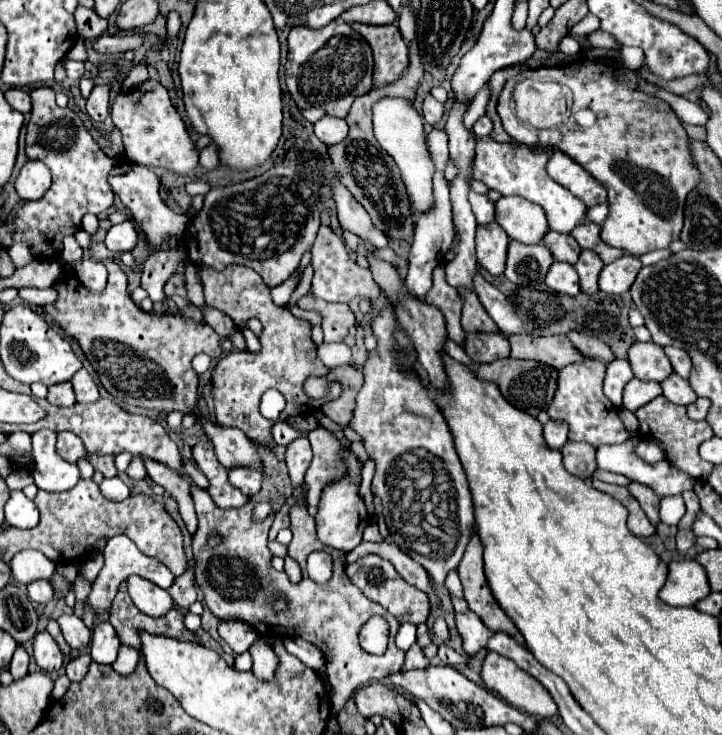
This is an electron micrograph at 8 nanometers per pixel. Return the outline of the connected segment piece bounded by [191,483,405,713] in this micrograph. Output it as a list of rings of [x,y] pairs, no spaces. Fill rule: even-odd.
[[[191,483],[191,493],[193,493],[193,501],[195,501],[195,511],[199,517],[199,527],[191,541],[193,557],[195,557],[195,582],[205,595],[207,609],[219,621],[227,621],[227,619],[239,621],[241,619],[241,621],[249,623],[259,635],[273,635],[277,631],[291,633],[295,629],[295,637],[301,637],[301,639],[317,645],[323,651],[325,661],[327,661],[327,681],[333,687],[333,695],[331,695],[333,713],[339,713],[345,707],[347,699],[355,693],[355,689],[363,687],[369,681],[381,681],[381,679],[393,675],[393,671],[401,669],[405,653],[399,651],[393,643],[399,623],[393,621],[393,617],[379,603],[369,601],[347,579],[345,565],[343,565],[345,553],[325,547],[317,539],[315,521],[307,513],[305,507],[293,505],[289,511],[289,521],[291,521],[289,529],[293,531],[293,541],[289,543],[289,553],[301,565],[303,581],[297,585],[291,585],[287,589],[289,591],[289,593],[285,593],[287,609],[283,613],[279,613],[271,607],[271,599],[273,599],[273,593],[277,593],[275,591],[277,579],[289,579],[289,577],[285,573],[275,571],[271,565],[271,559],[269,559],[273,555],[267,549],[267,531],[271,527],[273,517],[269,515],[265,521],[257,523],[253,519],[253,511],[257,505],[253,499],[249,499],[241,509],[219,509],[211,501],[209,493],[201,487],[197,487],[195,483]],[[209,533],[221,533],[225,537],[225,543],[215,549],[205,547],[205,539],[209,537]],[[311,551],[327,551],[332,557],[335,569],[332,578],[327,583],[315,583],[313,579],[309,579],[307,555]],[[375,615],[383,617],[389,623],[389,645],[381,657],[369,655],[359,645],[361,627]]]

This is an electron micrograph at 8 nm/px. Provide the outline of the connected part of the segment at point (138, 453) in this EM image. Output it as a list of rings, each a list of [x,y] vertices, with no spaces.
[[[99,399],[99,401],[89,403],[89,405],[75,403],[73,407],[53,407],[45,401],[45,411],[47,411],[45,429],[53,429],[57,433],[63,429],[73,431],[83,441],[87,453],[117,455],[117,453],[127,451],[135,457],[157,459],[157,463],[165,463],[167,467],[173,467],[173,471],[185,475],[181,453],[179,453],[175,441],[165,433],[165,429],[157,421],[153,421],[145,415],[127,413],[111,399]]]

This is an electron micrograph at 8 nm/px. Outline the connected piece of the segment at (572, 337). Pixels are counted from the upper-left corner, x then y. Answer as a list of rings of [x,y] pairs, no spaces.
[[[577,331],[567,333],[567,337],[577,347],[577,351],[581,351],[581,355],[585,355],[589,359],[601,359],[605,363],[609,363],[609,361],[615,359],[613,353],[611,353],[611,349],[601,339],[597,339],[597,337],[587,337],[587,335],[581,335]]]

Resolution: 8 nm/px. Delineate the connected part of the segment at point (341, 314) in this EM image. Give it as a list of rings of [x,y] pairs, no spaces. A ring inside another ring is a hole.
[[[305,295],[297,306],[309,311],[317,311],[321,315],[323,339],[325,343],[343,341],[349,327],[355,323],[355,315],[345,303],[325,303],[323,299],[315,299]]]

